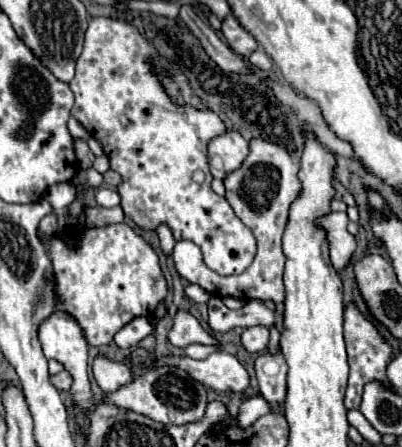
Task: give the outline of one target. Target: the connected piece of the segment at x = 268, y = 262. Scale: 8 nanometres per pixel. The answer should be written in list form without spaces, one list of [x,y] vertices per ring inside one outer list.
[[[251,140],[249,142],[249,156],[241,164],[239,170],[225,176],[225,188],[227,188],[227,202],[235,210],[235,214],[241,218],[241,222],[255,234],[257,238],[257,256],[253,264],[239,276],[219,276],[211,268],[205,266],[201,258],[201,250],[187,240],[181,240],[175,244],[173,260],[175,268],[181,278],[185,278],[191,284],[201,286],[211,296],[233,296],[237,300],[273,300],[275,304],[281,304],[285,300],[285,284],[283,284],[283,268],[285,268],[285,254],[283,254],[283,230],[289,220],[289,208],[297,196],[301,196],[301,180],[297,176],[299,164],[287,154],[285,148],[267,142],[267,140]]]

